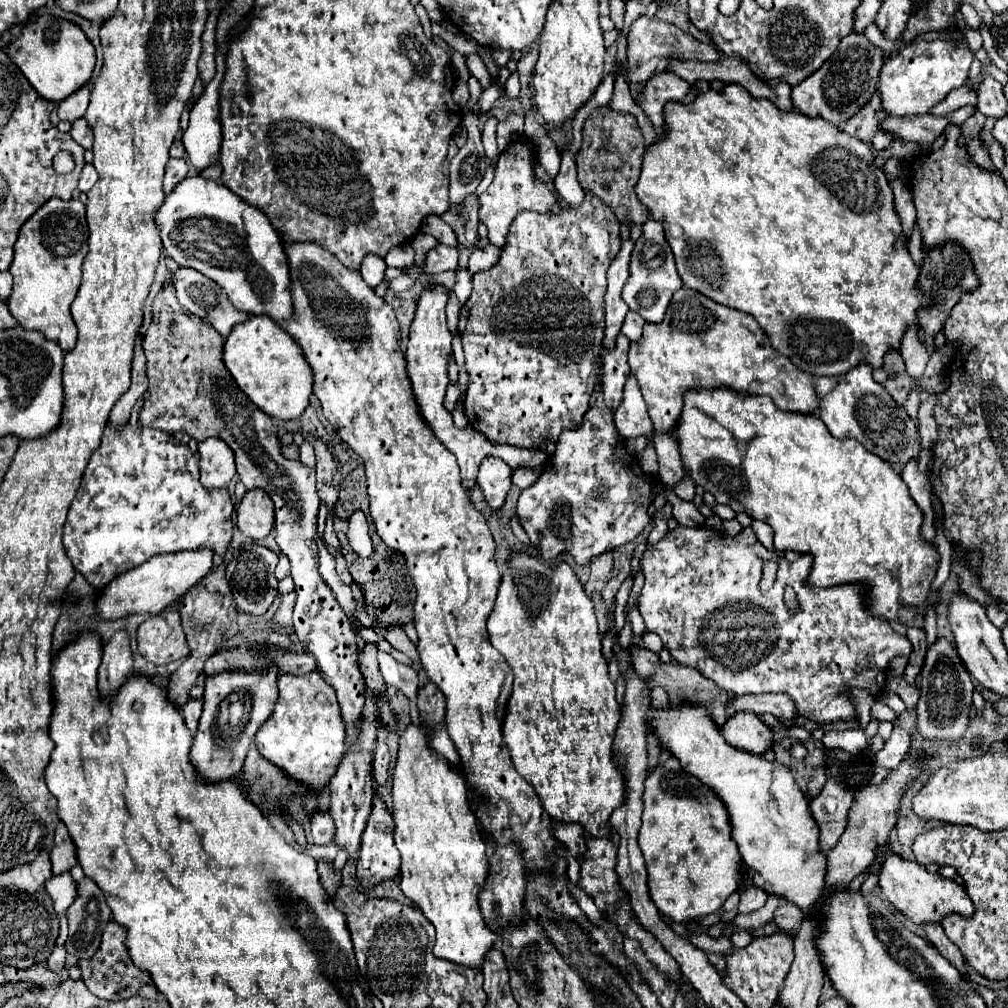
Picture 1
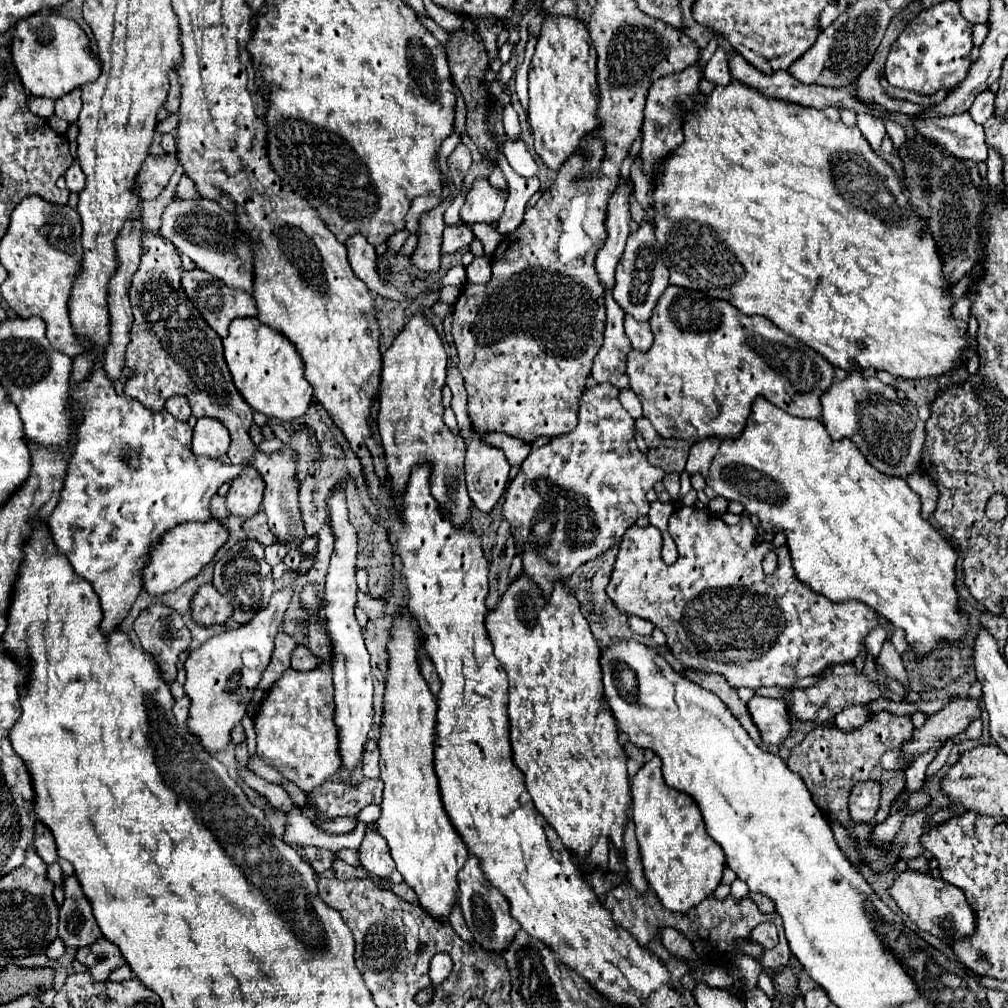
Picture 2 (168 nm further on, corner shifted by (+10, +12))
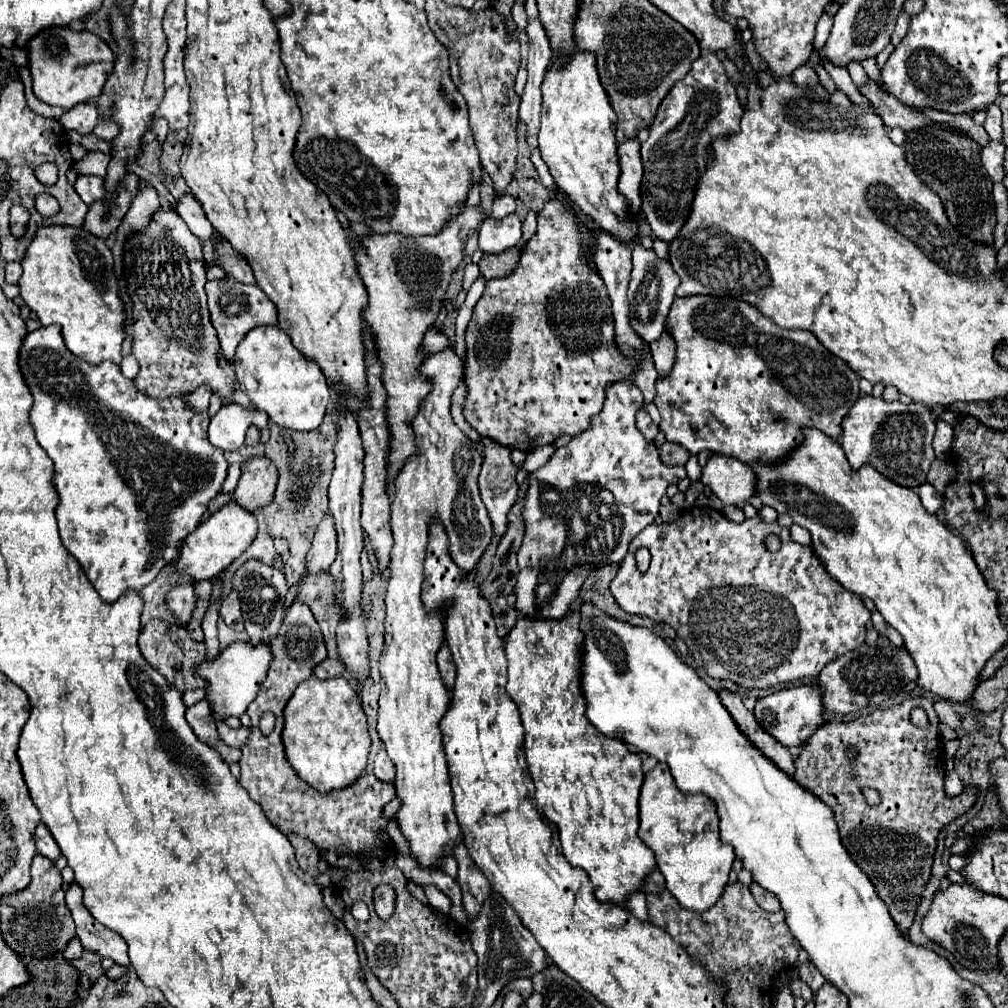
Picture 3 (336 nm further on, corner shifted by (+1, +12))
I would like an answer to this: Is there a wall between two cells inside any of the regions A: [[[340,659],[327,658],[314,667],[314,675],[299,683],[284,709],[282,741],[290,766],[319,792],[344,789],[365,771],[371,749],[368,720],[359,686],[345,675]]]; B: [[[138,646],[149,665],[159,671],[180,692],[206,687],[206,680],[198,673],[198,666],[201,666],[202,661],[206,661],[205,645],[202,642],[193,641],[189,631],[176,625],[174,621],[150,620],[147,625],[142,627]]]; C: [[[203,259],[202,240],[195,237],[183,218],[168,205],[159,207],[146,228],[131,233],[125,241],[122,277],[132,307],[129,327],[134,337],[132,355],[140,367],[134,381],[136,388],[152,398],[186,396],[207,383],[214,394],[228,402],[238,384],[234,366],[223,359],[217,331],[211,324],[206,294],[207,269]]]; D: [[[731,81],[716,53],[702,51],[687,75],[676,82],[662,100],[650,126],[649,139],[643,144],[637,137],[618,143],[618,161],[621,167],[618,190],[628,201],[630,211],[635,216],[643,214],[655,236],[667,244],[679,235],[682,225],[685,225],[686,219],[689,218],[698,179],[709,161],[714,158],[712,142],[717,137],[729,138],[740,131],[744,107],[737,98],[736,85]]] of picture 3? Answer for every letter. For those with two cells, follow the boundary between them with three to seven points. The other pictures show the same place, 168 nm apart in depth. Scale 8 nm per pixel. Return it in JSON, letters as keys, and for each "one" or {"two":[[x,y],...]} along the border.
{"A":{"two":[[314,675],[321,679],[344,675]]},"B":"one","C":"one","D":{"two":[[642,144],[639,148],[642,168],[639,185],[639,210],[641,213]]}}

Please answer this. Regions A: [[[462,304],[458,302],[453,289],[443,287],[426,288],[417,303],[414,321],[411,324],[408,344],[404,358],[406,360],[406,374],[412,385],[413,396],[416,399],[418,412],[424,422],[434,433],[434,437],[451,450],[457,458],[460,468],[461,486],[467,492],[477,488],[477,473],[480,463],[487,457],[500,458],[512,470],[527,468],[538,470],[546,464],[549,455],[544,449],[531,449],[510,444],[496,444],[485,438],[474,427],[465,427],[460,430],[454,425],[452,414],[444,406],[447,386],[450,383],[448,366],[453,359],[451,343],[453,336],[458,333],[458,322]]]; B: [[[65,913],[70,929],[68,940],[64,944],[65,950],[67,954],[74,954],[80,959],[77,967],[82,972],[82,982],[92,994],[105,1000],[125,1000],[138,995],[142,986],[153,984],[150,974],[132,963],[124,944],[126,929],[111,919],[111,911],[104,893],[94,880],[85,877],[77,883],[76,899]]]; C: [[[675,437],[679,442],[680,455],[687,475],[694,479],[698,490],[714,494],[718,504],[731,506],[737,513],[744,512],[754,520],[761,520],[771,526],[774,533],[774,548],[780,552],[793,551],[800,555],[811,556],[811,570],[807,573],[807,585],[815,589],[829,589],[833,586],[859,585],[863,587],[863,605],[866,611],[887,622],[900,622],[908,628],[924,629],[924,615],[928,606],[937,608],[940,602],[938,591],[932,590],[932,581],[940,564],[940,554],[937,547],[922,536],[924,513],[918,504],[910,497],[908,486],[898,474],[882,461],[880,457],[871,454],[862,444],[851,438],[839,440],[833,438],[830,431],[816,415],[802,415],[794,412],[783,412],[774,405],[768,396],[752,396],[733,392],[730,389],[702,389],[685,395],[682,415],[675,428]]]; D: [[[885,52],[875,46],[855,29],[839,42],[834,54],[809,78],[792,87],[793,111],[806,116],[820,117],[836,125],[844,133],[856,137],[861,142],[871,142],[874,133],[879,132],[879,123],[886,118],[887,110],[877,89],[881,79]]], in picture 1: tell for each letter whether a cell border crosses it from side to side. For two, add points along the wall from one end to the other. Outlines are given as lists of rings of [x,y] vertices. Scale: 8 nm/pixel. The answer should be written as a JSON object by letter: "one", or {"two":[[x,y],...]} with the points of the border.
{"A":{"two":[[447,289],[444,311],[446,325],[453,335]]},"B":{"two":[[110,918],[104,932],[100,936],[99,947],[91,957],[80,959]]},"C":"one","D":{"two":[[877,89],[859,109],[840,128]]}}

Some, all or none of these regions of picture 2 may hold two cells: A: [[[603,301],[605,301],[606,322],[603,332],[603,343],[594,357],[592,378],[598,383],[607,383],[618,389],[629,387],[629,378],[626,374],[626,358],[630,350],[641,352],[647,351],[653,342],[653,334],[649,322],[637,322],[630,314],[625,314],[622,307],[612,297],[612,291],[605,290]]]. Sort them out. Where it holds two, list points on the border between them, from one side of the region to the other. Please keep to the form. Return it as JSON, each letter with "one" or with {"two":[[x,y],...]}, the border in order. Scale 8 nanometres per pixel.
{"A":{"two":[[625,314],[623,316],[623,330],[633,348]]}}

